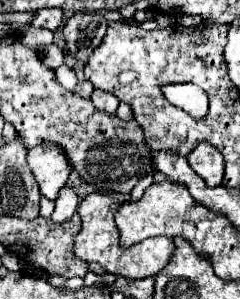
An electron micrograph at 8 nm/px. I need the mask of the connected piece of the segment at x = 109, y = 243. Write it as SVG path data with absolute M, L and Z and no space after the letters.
M95 192L87 195L81 205L79 205L79 215L83 221L81 231L75 235L75 255L81 261L97 261L101 263L109 273L113 275L121 275L125 279L143 279L143 277L151 277L157 275L171 259L175 247L173 247L173 239L167 237L155 237L155 239L147 239L139 245L133 245L129 249L123 249L119 245L119 231L115 227L115 211L117 211L119 203L109 194Z

